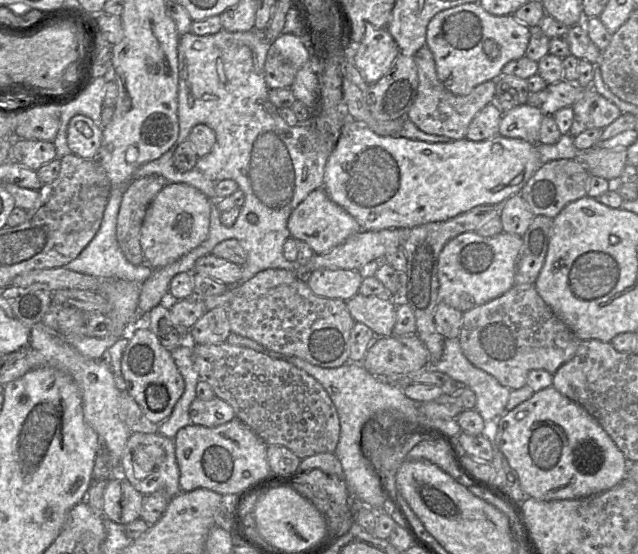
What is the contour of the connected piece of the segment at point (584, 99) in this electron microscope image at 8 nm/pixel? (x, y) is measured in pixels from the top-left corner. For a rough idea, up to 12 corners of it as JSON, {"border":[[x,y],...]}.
{"border":[[584,88],[571,107],[569,134],[603,130],[622,114],[613,102]]}

